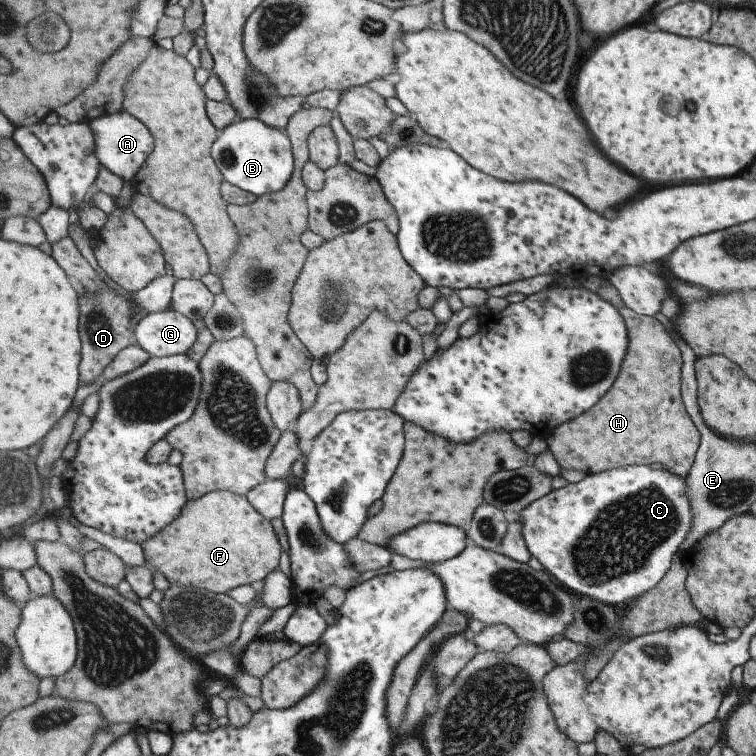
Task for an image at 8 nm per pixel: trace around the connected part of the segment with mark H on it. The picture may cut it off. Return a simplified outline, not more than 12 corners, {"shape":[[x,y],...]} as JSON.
{"shape":[[607,281],[630,350],[592,409],[549,437],[563,470],[685,478],[700,434],[680,350]]}

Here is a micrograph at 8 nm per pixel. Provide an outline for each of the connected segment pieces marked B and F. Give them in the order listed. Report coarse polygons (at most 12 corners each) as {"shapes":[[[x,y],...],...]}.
{"shapes":[[[259,119],[212,146],[225,181],[258,197],[296,167],[290,135]],[[246,495],[189,500],[141,547],[172,585],[258,586],[284,551]]]}

